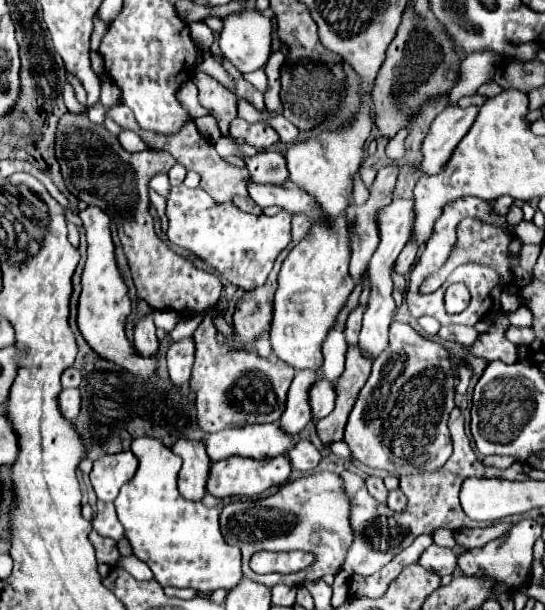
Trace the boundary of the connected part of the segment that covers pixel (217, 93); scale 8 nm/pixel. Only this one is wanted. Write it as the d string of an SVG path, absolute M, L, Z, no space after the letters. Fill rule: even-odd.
M196 72L192 76L192 82L200 90L200 104L212 112L212 116L218 120L218 126L220 126L222 134L226 134L230 122L238 116L236 96L204 72Z

